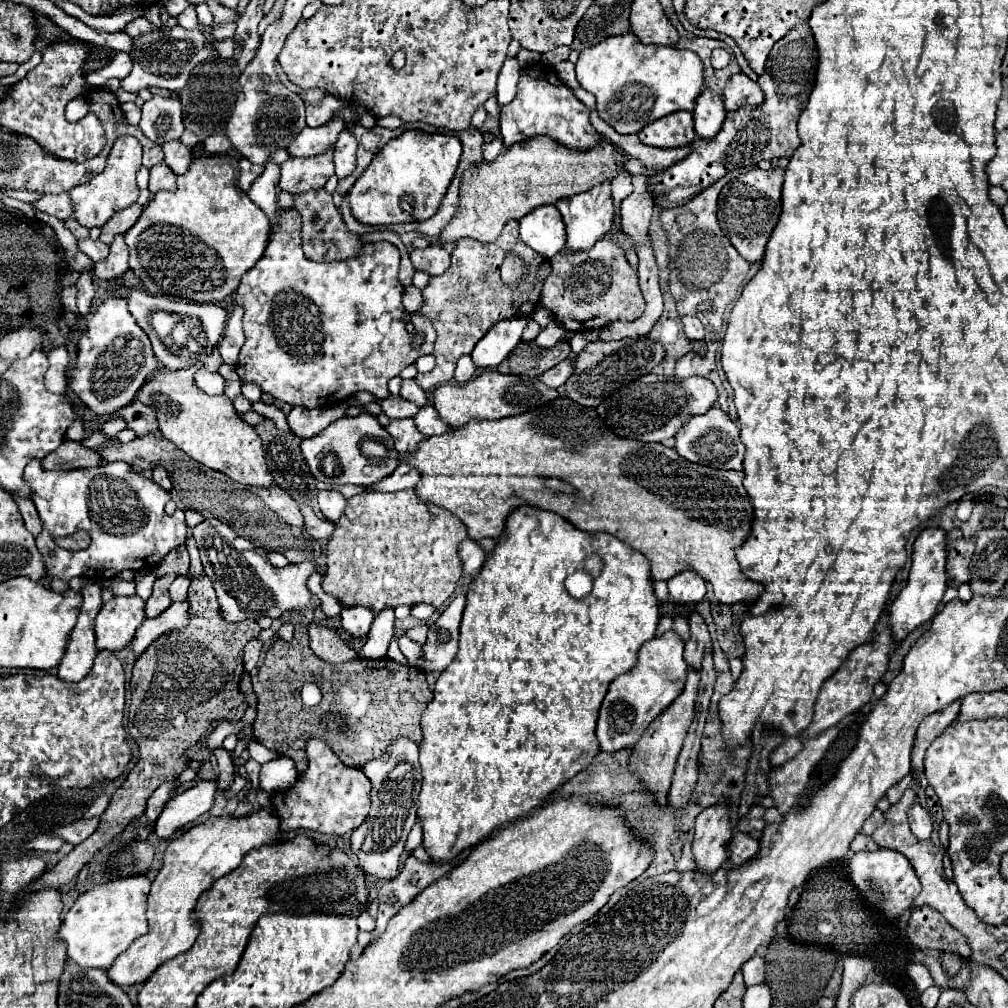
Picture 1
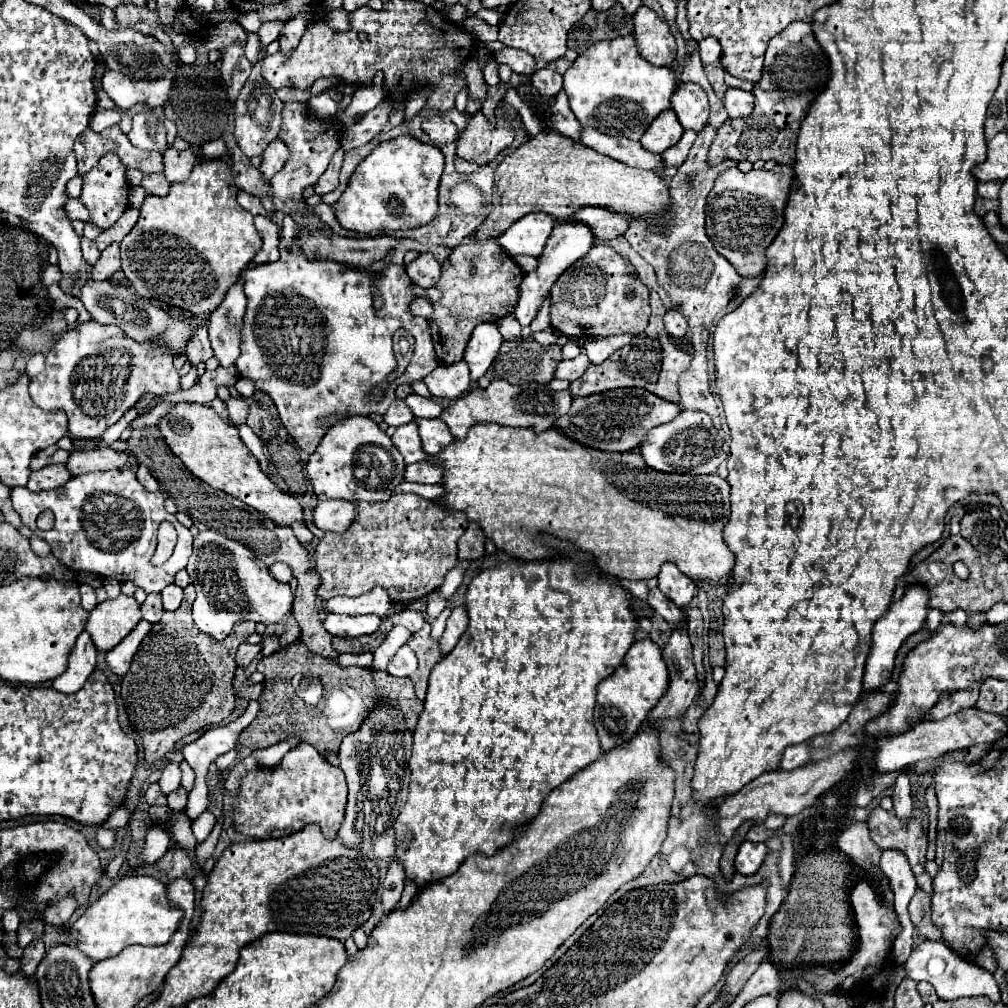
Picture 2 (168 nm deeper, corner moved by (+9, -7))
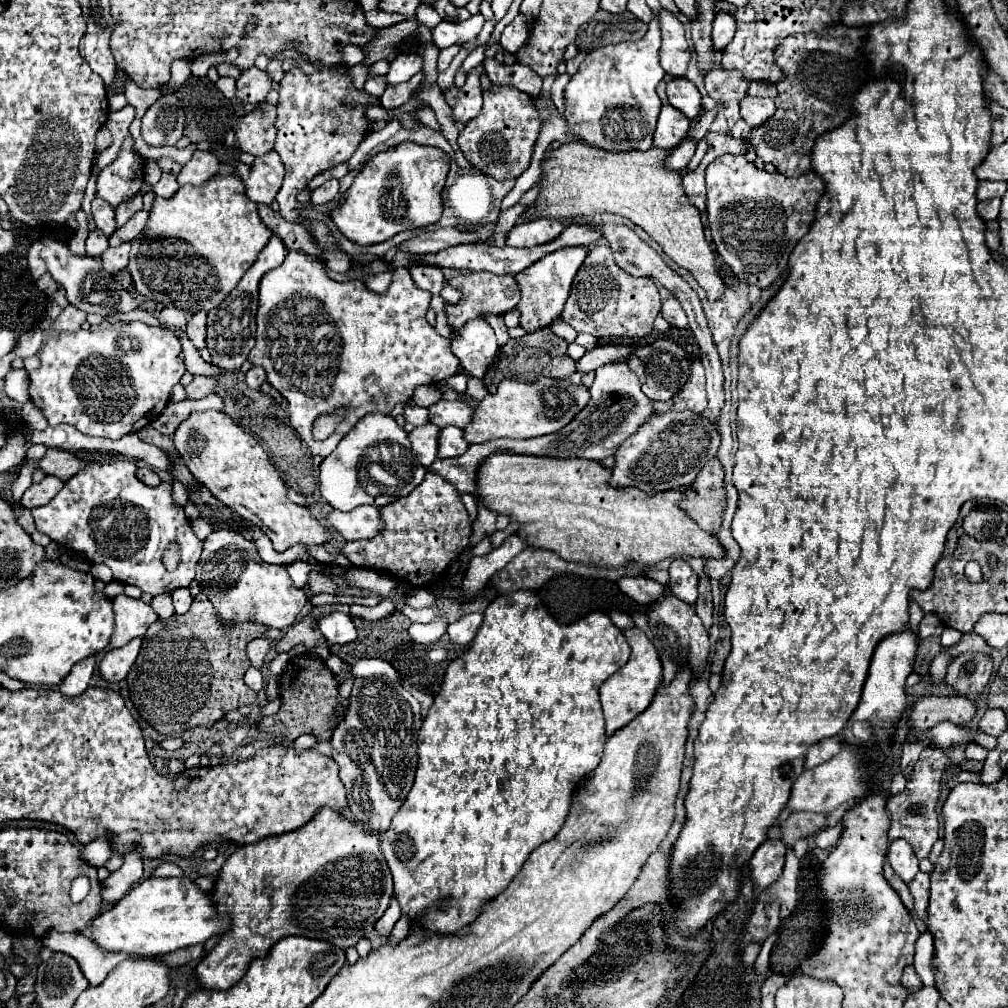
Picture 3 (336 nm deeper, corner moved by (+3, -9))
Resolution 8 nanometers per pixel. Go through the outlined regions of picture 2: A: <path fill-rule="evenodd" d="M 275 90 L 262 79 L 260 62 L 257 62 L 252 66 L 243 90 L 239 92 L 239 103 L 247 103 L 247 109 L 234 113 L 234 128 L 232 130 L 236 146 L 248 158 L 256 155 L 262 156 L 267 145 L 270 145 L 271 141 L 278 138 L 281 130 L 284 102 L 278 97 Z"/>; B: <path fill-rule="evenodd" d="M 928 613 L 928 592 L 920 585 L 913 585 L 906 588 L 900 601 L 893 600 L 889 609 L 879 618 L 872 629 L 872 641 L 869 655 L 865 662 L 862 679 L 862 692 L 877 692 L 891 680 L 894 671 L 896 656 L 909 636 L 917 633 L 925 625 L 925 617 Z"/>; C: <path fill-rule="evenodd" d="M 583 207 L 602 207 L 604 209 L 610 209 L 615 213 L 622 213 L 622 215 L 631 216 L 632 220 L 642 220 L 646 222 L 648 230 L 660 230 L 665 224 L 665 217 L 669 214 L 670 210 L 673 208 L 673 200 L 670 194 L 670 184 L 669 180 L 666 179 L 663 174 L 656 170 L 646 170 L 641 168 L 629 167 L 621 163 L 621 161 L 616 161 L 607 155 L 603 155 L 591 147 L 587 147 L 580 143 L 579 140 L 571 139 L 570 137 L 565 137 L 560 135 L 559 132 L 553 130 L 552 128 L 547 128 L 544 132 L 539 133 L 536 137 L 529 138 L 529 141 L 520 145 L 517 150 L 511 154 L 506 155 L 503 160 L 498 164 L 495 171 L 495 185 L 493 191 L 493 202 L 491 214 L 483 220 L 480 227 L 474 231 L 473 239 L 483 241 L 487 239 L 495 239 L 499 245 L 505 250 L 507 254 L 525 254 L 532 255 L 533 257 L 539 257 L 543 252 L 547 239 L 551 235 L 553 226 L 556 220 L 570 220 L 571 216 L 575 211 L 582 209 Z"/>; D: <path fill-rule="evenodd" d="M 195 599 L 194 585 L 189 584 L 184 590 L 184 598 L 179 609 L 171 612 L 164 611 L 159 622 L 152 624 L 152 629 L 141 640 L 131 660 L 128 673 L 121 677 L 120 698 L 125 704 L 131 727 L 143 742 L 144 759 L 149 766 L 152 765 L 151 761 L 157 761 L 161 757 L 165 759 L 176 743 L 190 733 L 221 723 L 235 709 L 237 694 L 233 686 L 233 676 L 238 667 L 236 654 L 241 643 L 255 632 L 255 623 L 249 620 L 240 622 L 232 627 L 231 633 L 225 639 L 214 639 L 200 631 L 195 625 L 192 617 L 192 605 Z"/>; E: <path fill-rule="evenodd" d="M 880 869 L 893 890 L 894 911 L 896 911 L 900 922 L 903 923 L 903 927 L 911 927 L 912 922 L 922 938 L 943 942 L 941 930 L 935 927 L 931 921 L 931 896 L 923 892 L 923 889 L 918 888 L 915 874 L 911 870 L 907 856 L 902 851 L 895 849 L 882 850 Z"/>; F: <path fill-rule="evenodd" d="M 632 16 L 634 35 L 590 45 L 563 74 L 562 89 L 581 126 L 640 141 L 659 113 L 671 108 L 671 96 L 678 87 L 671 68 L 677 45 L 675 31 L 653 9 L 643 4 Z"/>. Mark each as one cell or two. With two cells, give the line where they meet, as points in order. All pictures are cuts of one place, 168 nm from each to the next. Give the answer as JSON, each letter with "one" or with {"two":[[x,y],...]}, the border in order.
{"A":"one","B":"one","C":{"two":[[556,219],[547,212],[531,211],[515,220],[497,238]]},"D":"one","E":{"two":[[918,888],[914,891],[907,906],[911,921]]},"F":{"two":[[634,35],[638,50],[652,64],[668,66],[670,68]]}}

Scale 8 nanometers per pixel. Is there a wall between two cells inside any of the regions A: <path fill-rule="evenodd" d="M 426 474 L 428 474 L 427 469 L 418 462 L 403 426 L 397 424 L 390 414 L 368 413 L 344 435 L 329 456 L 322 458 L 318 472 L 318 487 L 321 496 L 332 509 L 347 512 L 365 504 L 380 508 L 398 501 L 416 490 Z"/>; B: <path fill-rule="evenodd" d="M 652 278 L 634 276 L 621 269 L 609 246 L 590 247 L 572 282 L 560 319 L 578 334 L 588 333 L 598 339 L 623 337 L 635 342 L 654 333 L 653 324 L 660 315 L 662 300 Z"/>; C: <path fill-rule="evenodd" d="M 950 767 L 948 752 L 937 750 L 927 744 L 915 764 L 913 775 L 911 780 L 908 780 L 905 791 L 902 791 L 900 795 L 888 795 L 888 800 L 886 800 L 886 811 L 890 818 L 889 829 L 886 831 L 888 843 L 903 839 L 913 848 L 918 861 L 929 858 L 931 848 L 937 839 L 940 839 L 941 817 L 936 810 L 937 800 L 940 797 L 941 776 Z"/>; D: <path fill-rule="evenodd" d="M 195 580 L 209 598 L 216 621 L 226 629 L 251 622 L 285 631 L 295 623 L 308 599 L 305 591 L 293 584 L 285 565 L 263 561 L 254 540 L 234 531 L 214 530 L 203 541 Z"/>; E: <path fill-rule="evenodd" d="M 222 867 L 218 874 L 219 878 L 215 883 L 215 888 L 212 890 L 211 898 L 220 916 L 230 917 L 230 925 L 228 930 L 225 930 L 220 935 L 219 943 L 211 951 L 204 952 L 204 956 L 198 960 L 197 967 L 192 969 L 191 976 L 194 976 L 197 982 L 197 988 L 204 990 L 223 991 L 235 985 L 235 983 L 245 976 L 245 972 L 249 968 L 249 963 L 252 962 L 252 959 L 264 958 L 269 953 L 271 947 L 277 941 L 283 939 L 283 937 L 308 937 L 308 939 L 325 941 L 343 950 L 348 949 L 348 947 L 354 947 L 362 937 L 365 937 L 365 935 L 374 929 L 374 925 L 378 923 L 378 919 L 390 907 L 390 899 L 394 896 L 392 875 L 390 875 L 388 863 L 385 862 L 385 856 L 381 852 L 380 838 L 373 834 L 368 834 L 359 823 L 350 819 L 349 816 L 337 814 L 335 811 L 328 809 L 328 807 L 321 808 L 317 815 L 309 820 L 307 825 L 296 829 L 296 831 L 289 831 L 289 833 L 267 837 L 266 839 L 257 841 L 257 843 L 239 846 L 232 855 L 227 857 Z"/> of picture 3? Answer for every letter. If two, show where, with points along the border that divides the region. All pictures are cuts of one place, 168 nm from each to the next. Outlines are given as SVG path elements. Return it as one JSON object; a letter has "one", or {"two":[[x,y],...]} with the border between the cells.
{"A":"one","B":"one","C":"one","D":"one","E":"one"}

